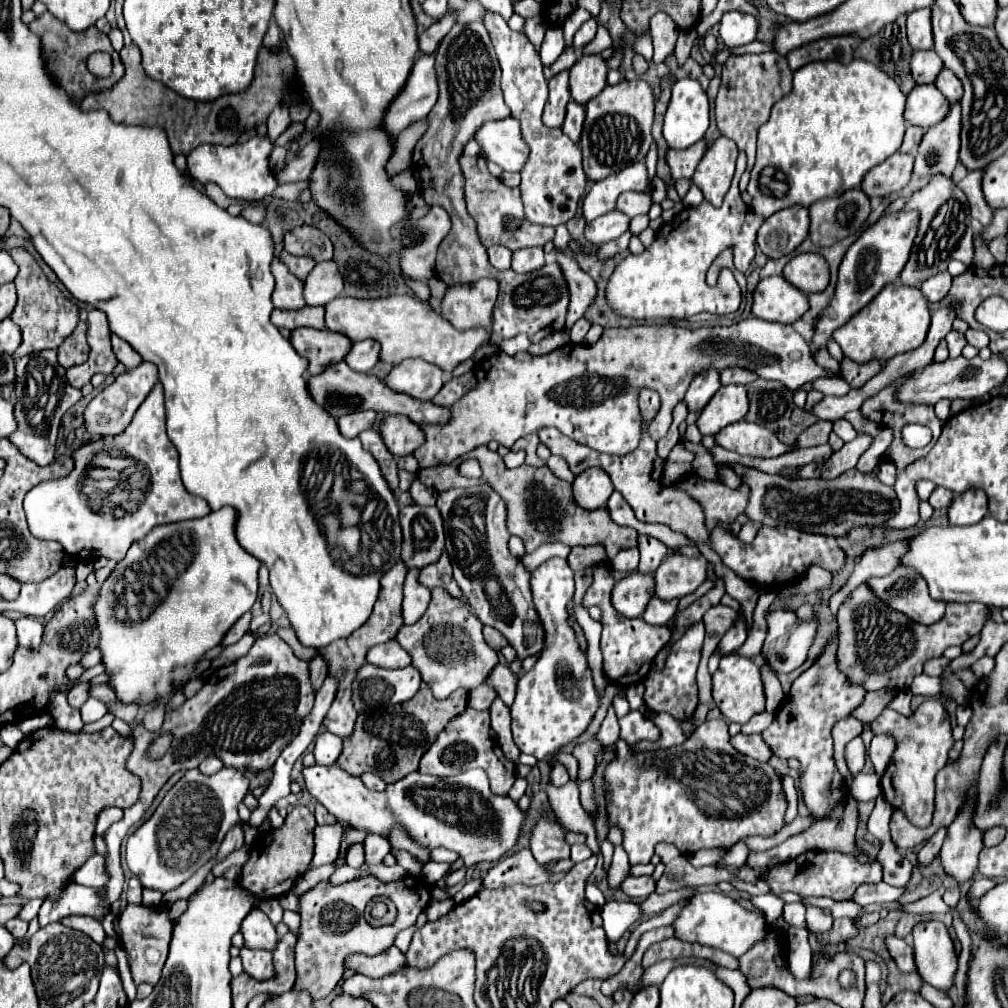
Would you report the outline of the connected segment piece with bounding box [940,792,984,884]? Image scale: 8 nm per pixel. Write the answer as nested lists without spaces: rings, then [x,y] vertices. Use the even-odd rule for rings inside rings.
[[[974,792],[970,800],[964,804],[960,816],[948,826],[940,860],[942,868],[948,876],[952,876],[958,884],[966,884],[972,880],[978,870],[978,854],[982,850],[982,832],[972,824],[974,812]]]

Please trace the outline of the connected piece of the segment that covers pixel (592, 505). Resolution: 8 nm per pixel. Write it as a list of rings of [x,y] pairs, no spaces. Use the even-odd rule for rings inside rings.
[[[588,468],[580,476],[576,476],[574,484],[574,500],[578,506],[586,510],[602,508],[610,494],[614,492],[614,486],[610,484],[610,476],[602,472],[602,468]]]

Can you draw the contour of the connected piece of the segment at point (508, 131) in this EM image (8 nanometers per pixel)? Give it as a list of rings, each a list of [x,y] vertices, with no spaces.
[[[514,118],[486,122],[476,132],[476,142],[482,148],[482,154],[506,172],[520,172],[528,160],[528,146],[522,140],[518,120]]]

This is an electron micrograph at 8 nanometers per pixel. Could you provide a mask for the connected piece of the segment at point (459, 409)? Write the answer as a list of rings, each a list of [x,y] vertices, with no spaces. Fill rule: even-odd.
[[[758,318],[740,320],[738,324],[732,324],[732,326],[710,326],[710,328],[696,328],[696,330],[670,326],[670,324],[606,328],[602,338],[596,344],[582,344],[582,346],[566,344],[564,348],[546,356],[532,356],[528,352],[518,352],[514,356],[508,356],[506,352],[500,350],[490,358],[480,360],[474,366],[474,376],[478,384],[470,392],[466,392],[466,396],[462,396],[458,404],[452,404],[448,408],[450,422],[446,422],[444,426],[422,424],[426,442],[414,452],[414,458],[418,460],[420,470],[430,468],[434,464],[450,464],[456,458],[464,456],[466,452],[482,444],[488,444],[490,440],[496,440],[498,444],[510,448],[518,438],[526,434],[534,434],[546,426],[554,426],[568,438],[584,446],[590,446],[598,452],[624,456],[638,446],[640,432],[642,432],[642,418],[638,410],[638,390],[646,386],[656,390],[662,398],[662,408],[650,424],[650,436],[658,442],[666,436],[672,422],[672,410],[678,402],[682,402],[682,396],[686,396],[686,388],[690,386],[692,378],[710,366],[718,370],[740,366],[740,368],[758,372],[758,376],[764,380],[778,380],[792,392],[804,388],[804,384],[812,384],[818,378],[834,376],[832,370],[822,368],[814,362],[808,342],[804,342],[804,338],[792,326],[764,322]]]

